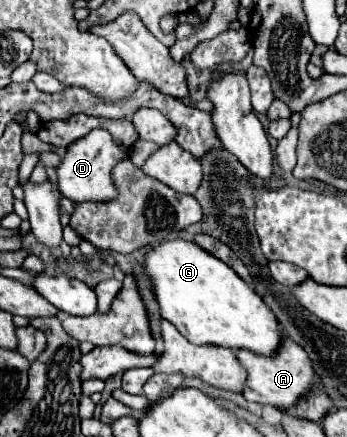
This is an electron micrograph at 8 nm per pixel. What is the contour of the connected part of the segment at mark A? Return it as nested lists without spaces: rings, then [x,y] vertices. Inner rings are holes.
[[[289,337],[281,339],[281,343],[273,355],[257,355],[249,349],[235,349],[235,357],[241,363],[241,367],[247,371],[247,381],[243,387],[243,397],[247,401],[273,405],[279,409],[289,409],[317,381],[317,375],[311,367],[311,361],[309,361],[305,349],[301,349]]]

